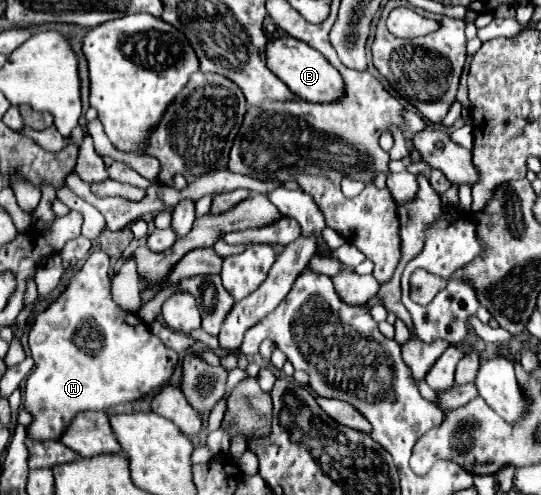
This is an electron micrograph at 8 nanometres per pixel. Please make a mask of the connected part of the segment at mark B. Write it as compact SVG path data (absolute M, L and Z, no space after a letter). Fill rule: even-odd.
M286 35L280 39L268 39L266 43L266 65L268 69L280 77L286 87L300 99L310 101L310 103L328 103L334 99L342 97L342 77L340 73L312 47L308 47L306 43Z

